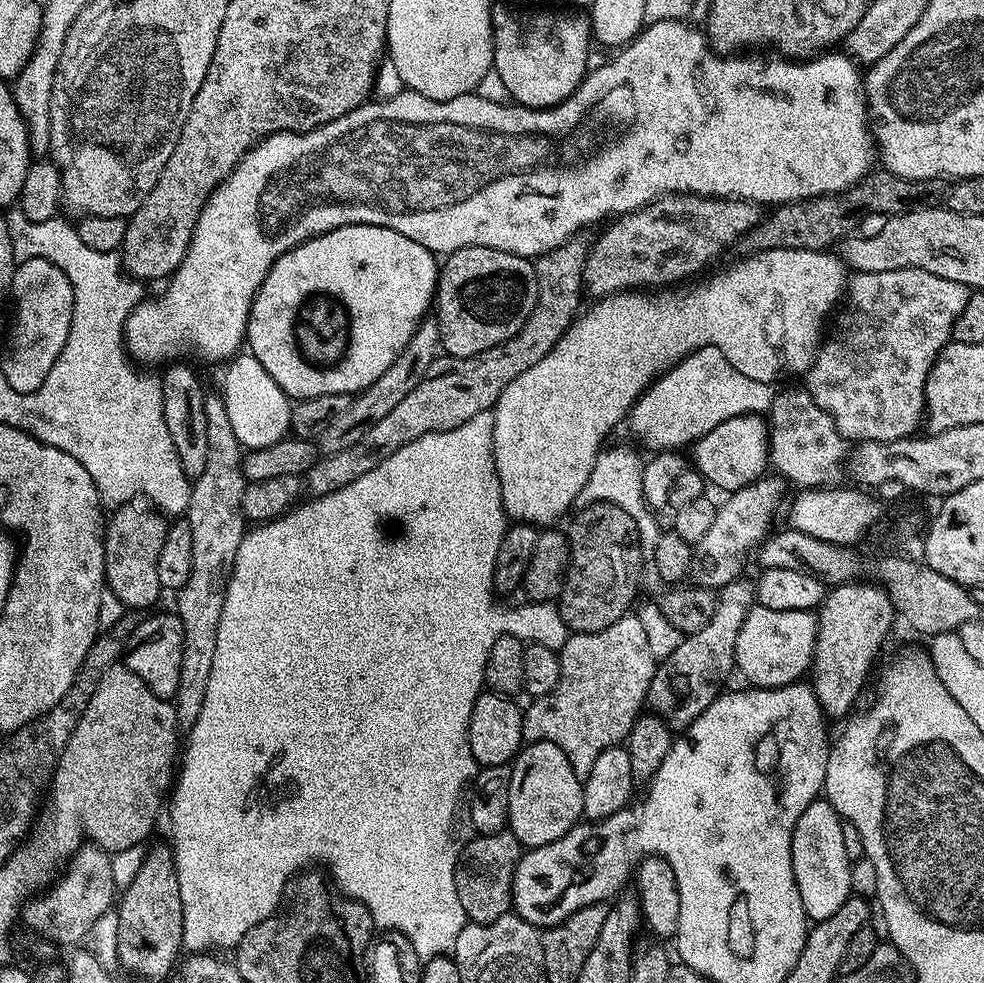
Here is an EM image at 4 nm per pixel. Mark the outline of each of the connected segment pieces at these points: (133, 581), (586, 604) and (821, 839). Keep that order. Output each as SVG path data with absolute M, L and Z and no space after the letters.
M137 498L130 504L121 504L111 513L104 530L104 582L107 591L113 592L128 610L148 610L152 603L162 595L158 582L158 554L170 527L163 512L157 510L149 501Z
M601 502L599 504L589 504L582 508L582 512L577 516L569 528L566 528L568 545L570 546L570 562L568 563L568 573L566 574L566 582L564 583L564 593L556 602L559 613L562 614L562 620L566 622L571 633L597 633L598 630L604 630L608 626L612 626L618 618L627 615L629 608L636 596L636 591L640 588L640 567L644 564L645 549L640 547L640 532L637 529L634 518L626 510L622 510L618 506L614 506L610 502Z
M818 798L799 815L791 838L791 860L795 881L807 916L818 922L830 918L846 898L852 894L850 870L852 869L846 846L843 845L843 820L826 798Z

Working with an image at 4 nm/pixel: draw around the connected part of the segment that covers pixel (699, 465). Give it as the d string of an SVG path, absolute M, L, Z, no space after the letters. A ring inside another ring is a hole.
M760 414L726 418L726 422L714 426L710 434L706 434L691 445L693 460L691 463L711 487L713 484L714 487L721 488L724 494L742 490L747 484L761 479L769 467L768 430L769 425L765 417Z

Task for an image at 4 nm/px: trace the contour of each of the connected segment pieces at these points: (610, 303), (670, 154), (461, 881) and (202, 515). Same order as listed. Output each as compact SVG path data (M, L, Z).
M766 250L765 252L756 252L753 256L745 256L737 259L737 264L729 266L725 272L720 272L717 276L712 276L709 280L704 280L701 284L696 284L688 293L683 296L676 290L660 290L657 296L651 296L648 290L629 290L626 292L615 292L613 296L605 296L597 299L596 304L588 313L577 315L576 319L562 334L562 338L538 362L535 366L530 366L526 374L518 374L506 390L496 400L494 409L496 421L494 422L494 462L498 470L500 479L500 493L504 502L504 511L508 513L513 521L522 524L534 524L537 526L552 526L557 523L559 516L564 516L568 512L568 507L572 503L580 500L582 490L588 480L593 479L592 471L596 468L596 459L599 461L602 456L602 449L605 447L608 435L623 422L636 406L636 400L643 394L648 385L655 382L659 376L663 376L669 368L673 368L677 362L686 359L688 353L697 352L700 348L717 348L724 352L724 357L734 366L734 370L742 370L746 378L754 378L754 382L766 382L775 385L776 380L780 380L784 375L803 377L808 368L814 362L816 353L819 352L822 343L820 336L820 327L824 324L824 319L828 315L833 315L834 309L841 303L842 297L846 292L846 285L850 279L849 269L846 267L839 255L833 254L828 250L811 252L810 250Z
M684 20L649 23L627 47L615 53L617 56L609 64L596 69L593 67L574 92L555 107L527 108L515 102L499 104L488 102L475 94L450 98L449 101L432 101L422 94L405 90L397 96L376 102L380 104L365 102L359 108L350 110L350 114L342 114L342 118L334 118L334 122L326 122L309 132L275 132L273 136L267 136L241 158L236 169L210 194L194 226L192 241L182 262L163 285L164 293L157 300L145 299L130 314L124 327L124 346L128 349L128 355L140 366L163 365L165 361L192 358L188 356L227 361L237 355L245 343L252 299L256 297L257 290L274 262L282 258L282 254L315 236L347 224L373 224L398 230L398 234L414 238L414 242L426 246L433 254L451 254L459 248L497 248L510 254L535 258L562 246L567 240L583 233L580 232L583 228L588 228L599 220L607 221L609 218L625 216L628 212L636 212L659 196L671 196L673 192L750 200L761 206L779 206L795 204L797 200L812 200L816 196L828 196L832 192L844 192L873 171L878 152L870 131L862 72L859 72L860 68L853 57L840 50L828 50L811 58L785 58L779 54L721 56L712 51L712 45L701 29L699 32L688 24L690 23Z
M511 830L489 836L476 834L464 845L454 870L454 890L458 890L458 902L462 902L464 915L471 923L493 924L498 918L509 915L514 870L521 855L520 839Z
M209 391L205 395L206 402L206 470L202 470L200 476L195 477L192 486L192 497L188 503L188 511L186 513L186 523L190 526L190 535L194 537L194 551L190 553L190 578L186 582L186 586L182 586L178 590L180 596L174 605L174 611L180 617L182 622L182 670L178 670L178 690L174 697L176 705L176 717L180 723L181 729L187 730L194 726L194 722L198 722L198 714L202 714L202 702L206 702L206 686L210 686L210 666L214 666L214 650L218 647L218 622L222 618L222 606L226 598L226 590L228 589L228 579L232 576L232 565L236 562L238 554L238 546L242 542L246 531L246 521L244 511L242 510L242 496L244 494L245 478L244 478L244 457L245 453L240 447L238 438L234 438L234 426L230 426L230 414L226 414L226 406L224 405L224 397L219 391Z

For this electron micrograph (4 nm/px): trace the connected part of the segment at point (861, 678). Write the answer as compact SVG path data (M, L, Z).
M860 583L835 585L825 595L824 602L818 609L816 649L812 655L810 683L825 717L832 719L833 716L840 721L855 706L856 699L872 672L872 663L892 628L892 620L897 619L892 599L879 583Z

